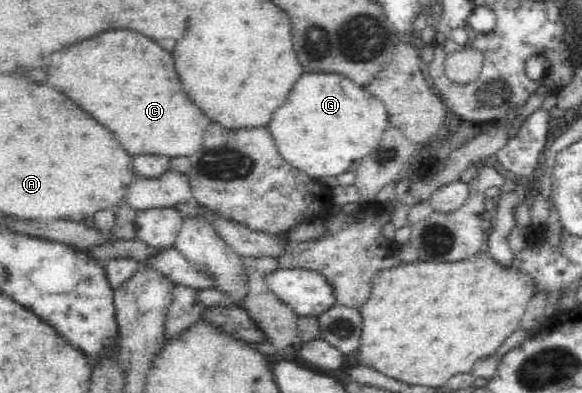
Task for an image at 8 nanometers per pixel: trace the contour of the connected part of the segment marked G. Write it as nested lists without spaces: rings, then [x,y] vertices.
[[[304,74],[284,106],[272,114],[268,132],[280,156],[314,179],[354,170],[352,166],[380,145],[389,126],[385,104],[352,79],[341,74]]]

